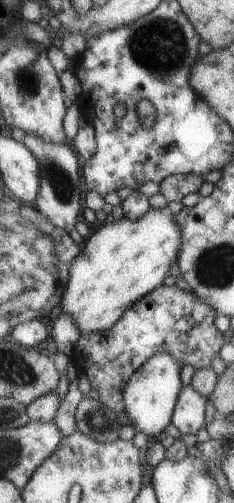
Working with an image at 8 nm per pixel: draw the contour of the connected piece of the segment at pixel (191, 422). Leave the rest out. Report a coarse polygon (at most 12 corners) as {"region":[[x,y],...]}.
{"region":[[193,384],[182,390],[174,424],[196,435],[207,426],[209,399]]}

